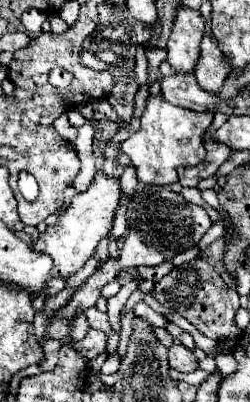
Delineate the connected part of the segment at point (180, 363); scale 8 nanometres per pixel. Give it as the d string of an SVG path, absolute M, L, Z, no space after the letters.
M173 339L173 345L169 347L169 367L183 373L191 373L197 369L197 357L179 339Z

